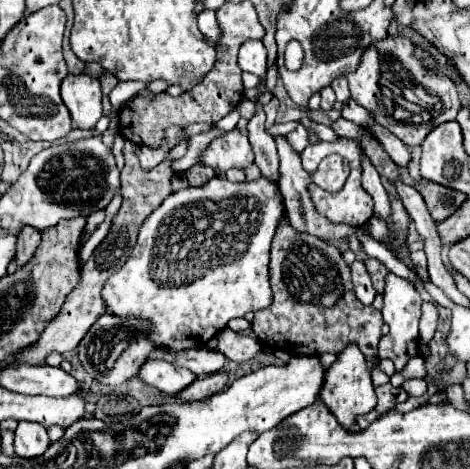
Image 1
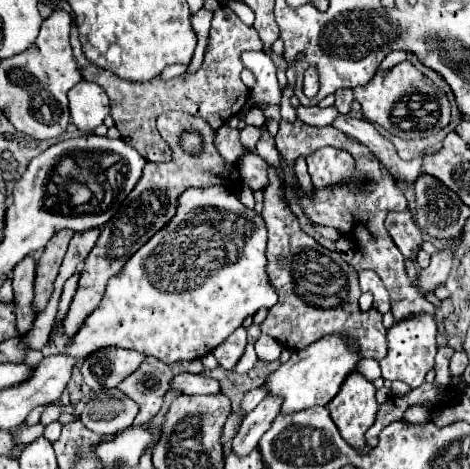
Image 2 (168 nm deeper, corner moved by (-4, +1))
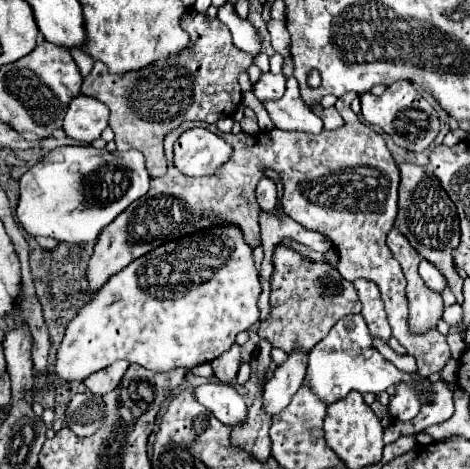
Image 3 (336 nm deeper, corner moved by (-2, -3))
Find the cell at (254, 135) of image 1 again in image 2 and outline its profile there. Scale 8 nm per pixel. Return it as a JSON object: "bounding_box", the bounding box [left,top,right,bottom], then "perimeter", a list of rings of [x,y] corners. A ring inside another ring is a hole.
{"bounding_box":[260,166,388,360],"perimeter":[[[268,166],[268,178],[262,218],[268,226],[268,276],[278,292],[278,302],[268,310],[266,320],[260,324],[262,332],[288,350],[302,350],[324,336],[342,334],[344,338],[350,338],[362,358],[382,360],[388,350],[386,328],[380,312],[374,308],[368,312],[360,310],[358,298],[362,292],[358,288],[358,272],[336,250],[324,248],[300,228],[300,222],[286,200],[286,184],[280,180],[274,166]]]}

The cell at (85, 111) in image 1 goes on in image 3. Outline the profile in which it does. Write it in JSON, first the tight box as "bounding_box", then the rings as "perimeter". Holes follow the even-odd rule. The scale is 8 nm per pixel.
{"bounding_box":[62,94,110,144],"perimeter":[[[80,94],[70,102],[62,128],[68,138],[90,144],[100,138],[102,130],[108,126],[108,114],[110,112],[102,102]]]}

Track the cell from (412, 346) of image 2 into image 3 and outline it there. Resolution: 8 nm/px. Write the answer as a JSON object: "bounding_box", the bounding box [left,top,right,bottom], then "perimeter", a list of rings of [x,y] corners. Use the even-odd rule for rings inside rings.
{"bounding_box":[390,384,420,422],"perimeter":[[[398,384],[396,386],[396,396],[390,400],[390,416],[398,422],[408,422],[412,420],[418,412],[420,412],[420,402],[418,402],[418,394],[414,388],[406,386],[406,384]]]}

